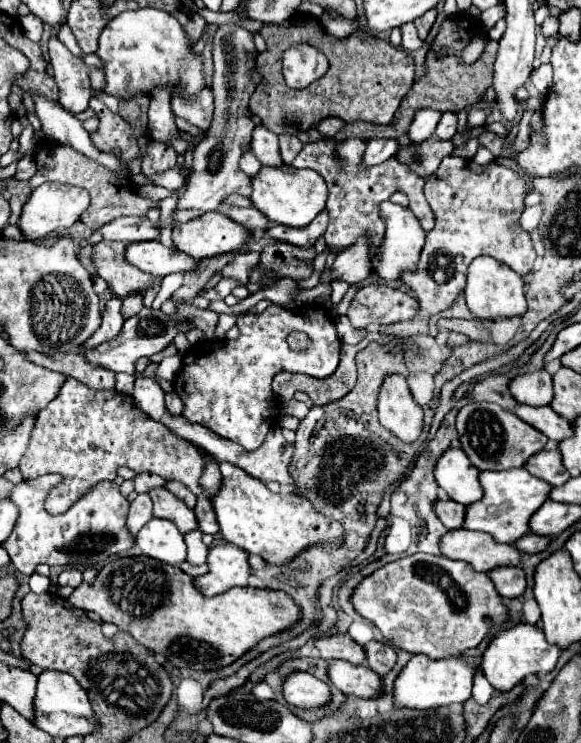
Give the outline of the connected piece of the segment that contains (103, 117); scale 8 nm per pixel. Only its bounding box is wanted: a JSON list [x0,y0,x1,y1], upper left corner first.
[90,97,138,163]

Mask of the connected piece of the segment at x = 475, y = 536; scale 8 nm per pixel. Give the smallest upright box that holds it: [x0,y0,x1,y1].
[442,529,522,571]

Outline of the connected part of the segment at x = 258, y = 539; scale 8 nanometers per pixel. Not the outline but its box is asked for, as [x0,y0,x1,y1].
[214,463,344,565]

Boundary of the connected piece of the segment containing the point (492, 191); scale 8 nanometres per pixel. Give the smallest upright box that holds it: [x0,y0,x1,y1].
[404,155,534,315]

